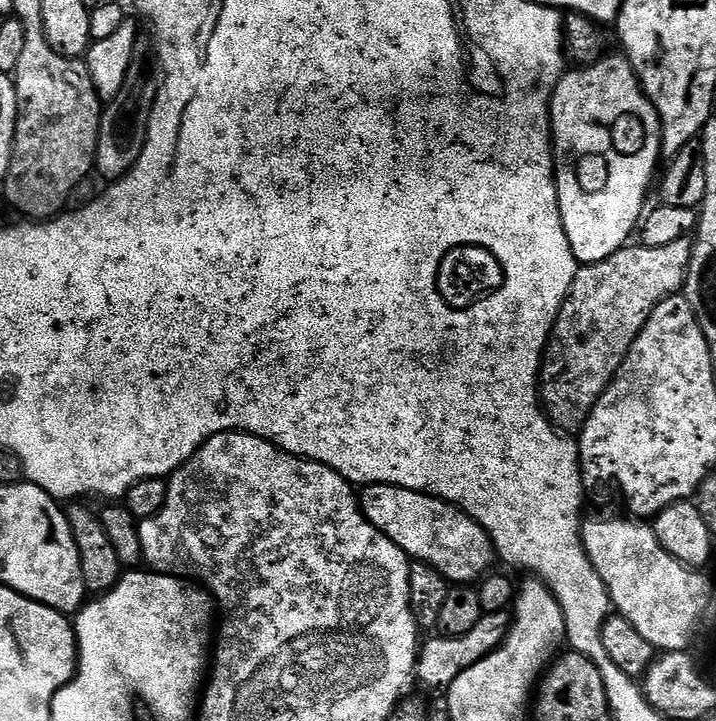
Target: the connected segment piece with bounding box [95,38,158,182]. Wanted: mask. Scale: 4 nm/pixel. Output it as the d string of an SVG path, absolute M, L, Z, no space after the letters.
M144 38L137 39L130 70L126 74L126 82L122 82L118 98L107 101L100 114L95 171L103 176L105 181L115 182L120 177L127 176L129 170L138 162L144 144L148 141L148 123L152 117L152 105L156 102L157 91L157 53L149 41L147 44Z

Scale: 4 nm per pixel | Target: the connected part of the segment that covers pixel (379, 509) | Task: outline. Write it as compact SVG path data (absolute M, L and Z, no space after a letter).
M369 484L359 493L358 499L365 518L374 527L385 532L413 561L421 560L434 566L453 585L471 585L473 582L479 581L493 567L494 549L486 530L455 504L448 504L436 496L406 490L393 484Z

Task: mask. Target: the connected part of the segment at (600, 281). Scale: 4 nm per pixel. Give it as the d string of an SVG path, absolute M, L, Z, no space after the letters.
M688 238L657 248L625 246L602 262L577 267L576 277L564 299L556 325L552 328L552 336L548 340L540 366L540 403L548 413L549 420L561 433L579 433L592 413L592 408L599 402L600 395L616 377L616 371L620 369L630 346L646 326L652 311L666 296L677 295L683 289L692 261L692 246L693 241Z

